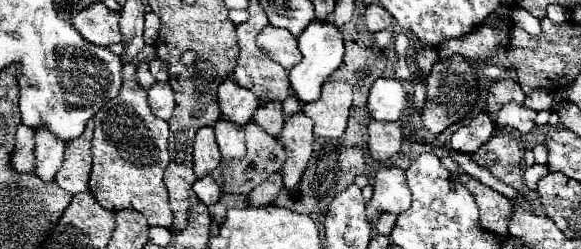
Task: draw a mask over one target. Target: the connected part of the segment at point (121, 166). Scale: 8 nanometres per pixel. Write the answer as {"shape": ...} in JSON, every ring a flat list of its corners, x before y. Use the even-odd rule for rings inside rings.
{"shape":[[146,45,140,57,136,57,132,63,126,63,120,93,94,115,96,129,92,139,94,165,90,171,90,191,98,203,110,211,136,209,150,225,170,227,172,211,168,203,168,191,162,181,164,169,168,165,168,123,150,111,146,91,136,83,134,77,136,63,154,57,154,47]]}

